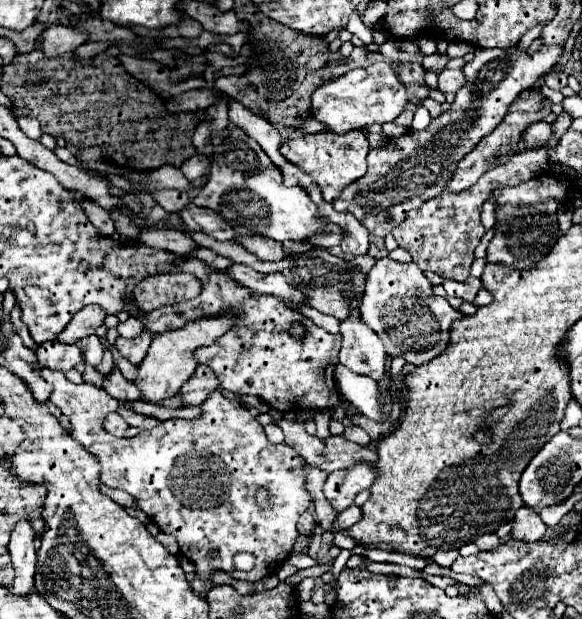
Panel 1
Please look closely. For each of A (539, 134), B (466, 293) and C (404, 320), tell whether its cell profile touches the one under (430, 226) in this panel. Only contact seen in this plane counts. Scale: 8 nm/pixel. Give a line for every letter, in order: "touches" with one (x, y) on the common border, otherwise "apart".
A: touches (539, 146)
B: touches (456, 280)
C: touches (418, 266)

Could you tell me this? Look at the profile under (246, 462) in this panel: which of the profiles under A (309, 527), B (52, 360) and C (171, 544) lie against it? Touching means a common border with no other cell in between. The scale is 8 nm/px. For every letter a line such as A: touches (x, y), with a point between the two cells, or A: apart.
A: touches (298, 520)
B: touches (51, 369)
C: touches (176, 540)

